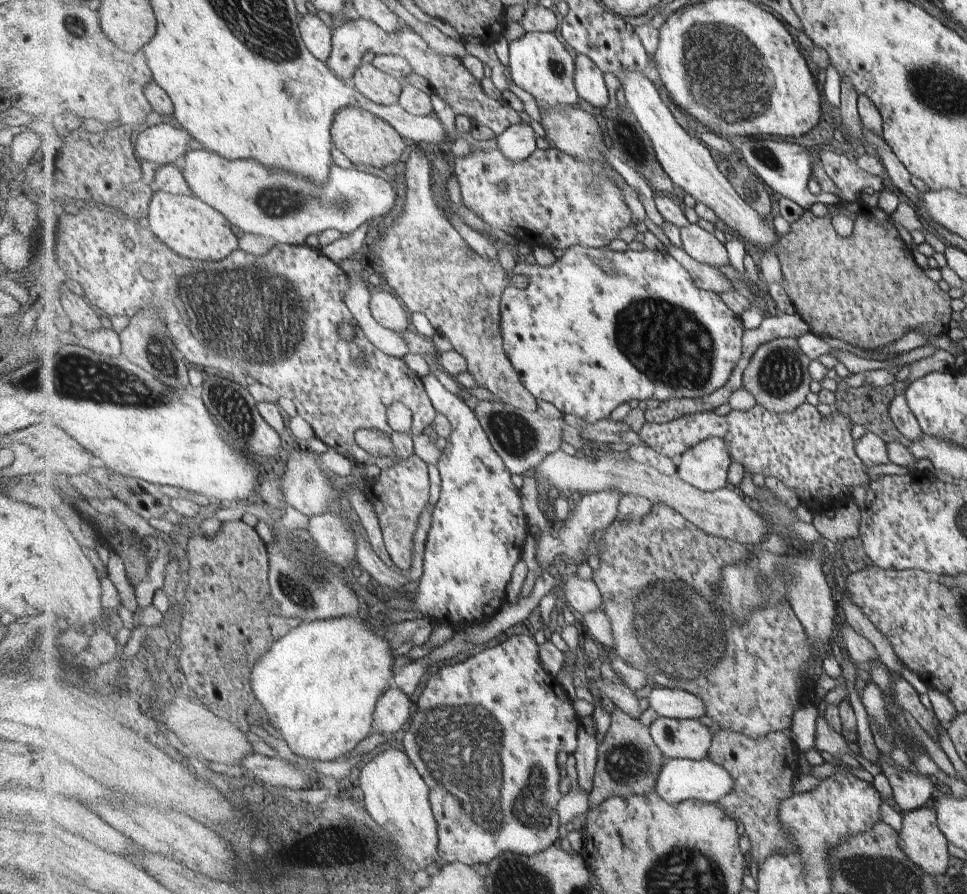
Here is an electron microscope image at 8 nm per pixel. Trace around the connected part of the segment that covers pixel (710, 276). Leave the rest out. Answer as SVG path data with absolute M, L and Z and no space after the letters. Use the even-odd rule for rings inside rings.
M671 245L665 249L671 256L675 257L694 277L694 281L703 290L713 291L719 294L723 292L737 292L733 282L721 272L720 268L709 266L693 258L683 247Z

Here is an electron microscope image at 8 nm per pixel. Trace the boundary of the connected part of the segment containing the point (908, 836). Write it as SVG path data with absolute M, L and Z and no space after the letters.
M922 806L906 811L898 832L900 847L906 858L929 874L943 874L951 857L947 852L947 840L938 828L938 816L932 806Z

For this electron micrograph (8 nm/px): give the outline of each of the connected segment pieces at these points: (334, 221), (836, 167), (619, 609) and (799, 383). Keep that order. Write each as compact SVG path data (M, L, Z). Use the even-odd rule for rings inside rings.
M209 149L192 150L184 156L183 176L193 193L223 213L233 226L240 227L244 232L271 238L275 244L305 245L311 234L319 235L327 228L341 230L343 234L353 234L361 224L372 222L373 218L385 216L397 204L397 192L392 183L385 178L363 172L357 168L343 168L334 164L331 168L327 184L315 184L307 176L297 176L287 170L267 168L259 160L245 158L245 160L229 160L217 152Z
M823 150L820 152L820 163L827 176L830 176L841 190L841 194L836 196L840 204L857 201L865 188L872 188L880 193L885 188L883 178L863 170L858 161L851 158L849 154Z
M663 502L654 504L650 515L645 516L645 519L640 521L634 519L629 520L629 522L619 522L619 520L615 520L601 538L605 547L603 554L601 554L601 560L597 563L599 568L593 571L593 579L602 592L603 600L605 600L605 611L611 620L613 636L615 636L614 650L618 653L618 656L629 665L644 671L647 674L647 683L652 687L688 689L693 693L698 693L707 704L707 715L712 717L714 722L723 730L746 733L747 736L757 737L767 736L770 732L791 729L795 711L810 702L813 687L824 675L823 662L814 653L814 648L811 648L807 632L805 632L792 604L787 600L774 601L767 608L757 608L755 612L751 612L751 616L747 616L745 622L739 622L731 620L731 616L727 612L723 612L723 608L715 602L717 592L719 592L719 584L723 582L723 568L729 566L729 564L739 564L739 562L749 560L751 548L746 544L739 544L739 541L707 534L705 530L687 520L681 512L677 512L675 508L671 508L669 504L663 504Z
M773 338L771 342L763 343L755 352L755 356L745 369L743 384L755 398L759 405L764 406L769 412L775 414L789 414L795 412L799 406L806 403L811 392L811 374L809 364L813 357L801 350L799 338Z

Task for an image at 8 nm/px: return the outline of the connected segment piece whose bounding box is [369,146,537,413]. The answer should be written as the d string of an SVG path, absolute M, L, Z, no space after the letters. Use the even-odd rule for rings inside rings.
M418 146L401 166L407 187L404 213L395 226L369 241L370 258L391 290L401 298L408 313L424 314L457 352L467 358L468 372L477 378L479 387L486 388L505 404L527 413L535 412L537 398L522 383L506 352L502 334L503 292L509 285L527 288L529 278L517 274L509 278L507 270L497 260L473 254L434 199L429 175L429 170L433 171L433 159L425 151L423 146Z

